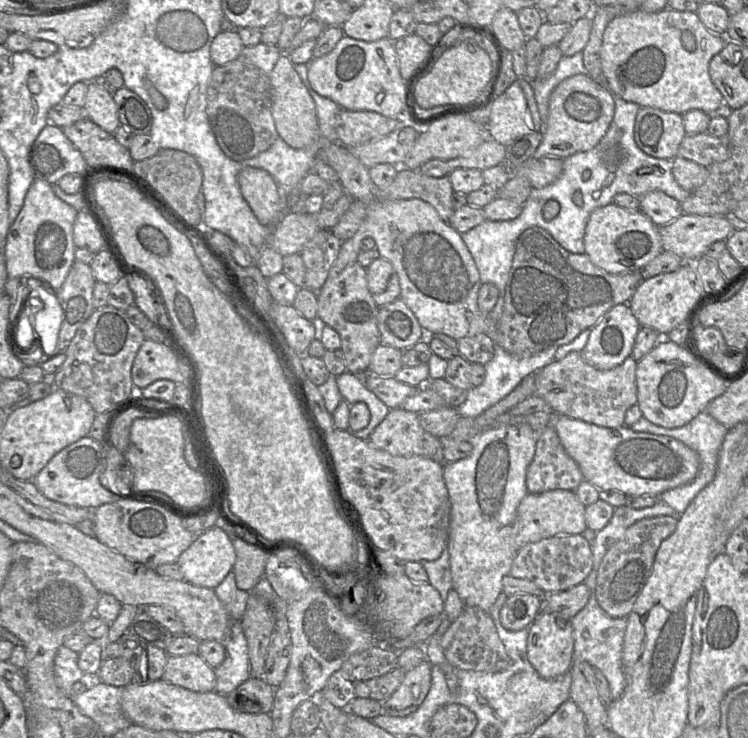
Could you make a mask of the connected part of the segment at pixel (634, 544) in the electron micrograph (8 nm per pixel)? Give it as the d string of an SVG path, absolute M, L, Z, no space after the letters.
M672 516L644 518L627 528L624 535L605 553L597 573L595 596L599 606L613 618L630 614L644 588L662 542L675 531L678 519Z

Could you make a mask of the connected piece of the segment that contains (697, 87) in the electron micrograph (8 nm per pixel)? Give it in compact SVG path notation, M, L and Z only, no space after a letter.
M669 7L654 13L629 11L610 21L603 34L600 58L607 88L614 96L636 103L640 107L652 107L679 114L692 109L715 111L722 104L724 97L711 81L709 63L712 57L724 48L727 41L730 40L725 34L709 31L696 12L676 11Z

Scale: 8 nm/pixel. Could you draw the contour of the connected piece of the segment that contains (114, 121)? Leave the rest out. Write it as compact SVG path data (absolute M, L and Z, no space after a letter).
M93 81L87 83L83 109L85 117L107 133L113 134L120 125L117 116L117 106L112 94L96 85Z

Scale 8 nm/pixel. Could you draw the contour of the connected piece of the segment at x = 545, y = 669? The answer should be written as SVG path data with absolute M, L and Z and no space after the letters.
M541 610L528 627L527 657L544 679L565 674L573 663L574 637L570 620Z

